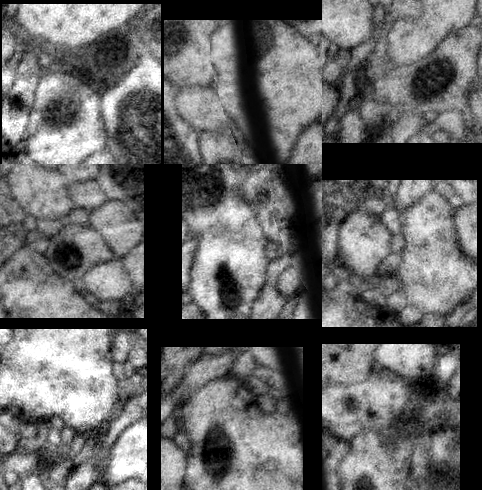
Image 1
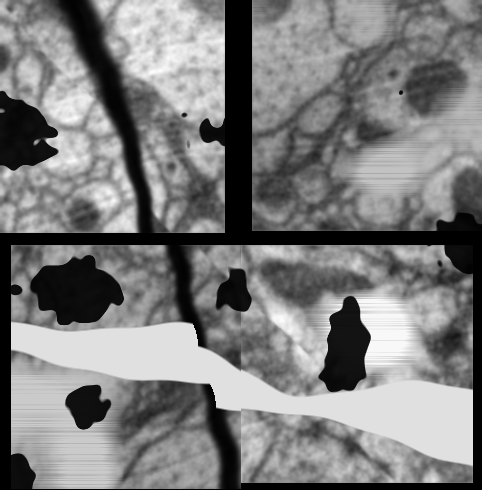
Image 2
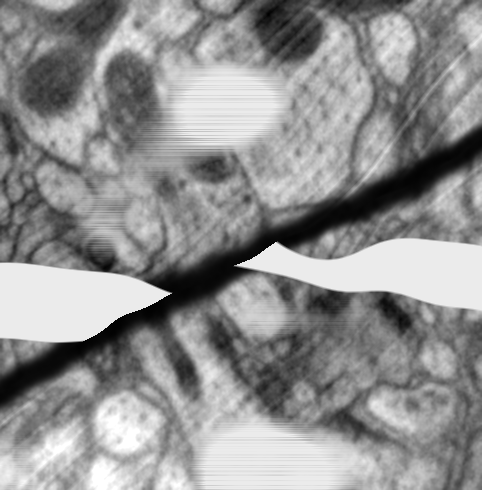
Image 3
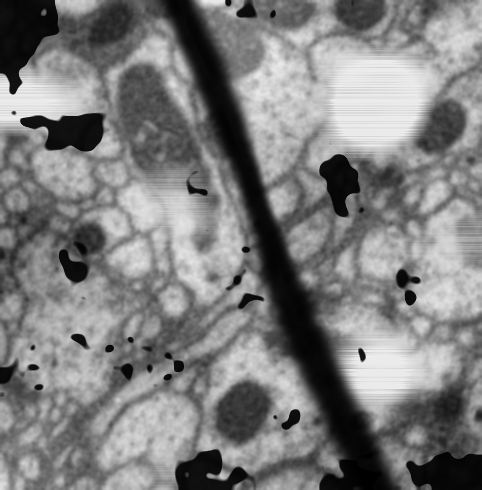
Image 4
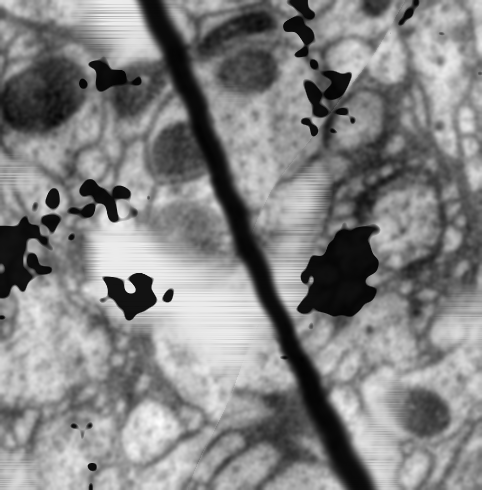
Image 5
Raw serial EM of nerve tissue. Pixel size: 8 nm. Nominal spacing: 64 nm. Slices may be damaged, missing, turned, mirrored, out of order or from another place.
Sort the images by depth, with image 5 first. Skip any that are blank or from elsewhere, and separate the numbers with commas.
5, 3, 1, 4, 2

